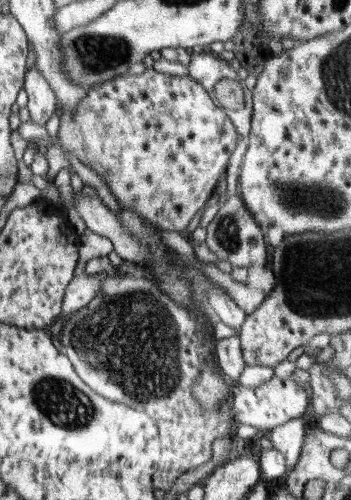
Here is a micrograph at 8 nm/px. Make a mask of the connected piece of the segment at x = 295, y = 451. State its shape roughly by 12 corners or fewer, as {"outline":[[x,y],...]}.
{"outline":[[296,417],[270,433],[286,458],[286,475],[302,453],[306,420]]}

